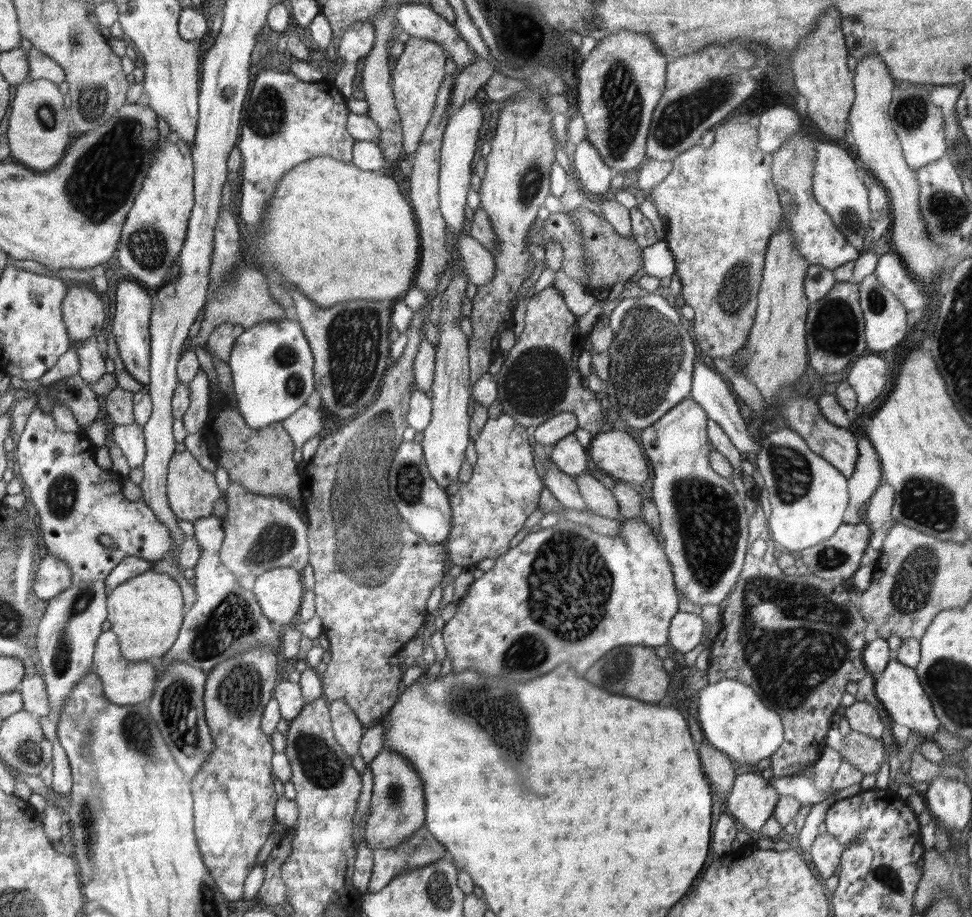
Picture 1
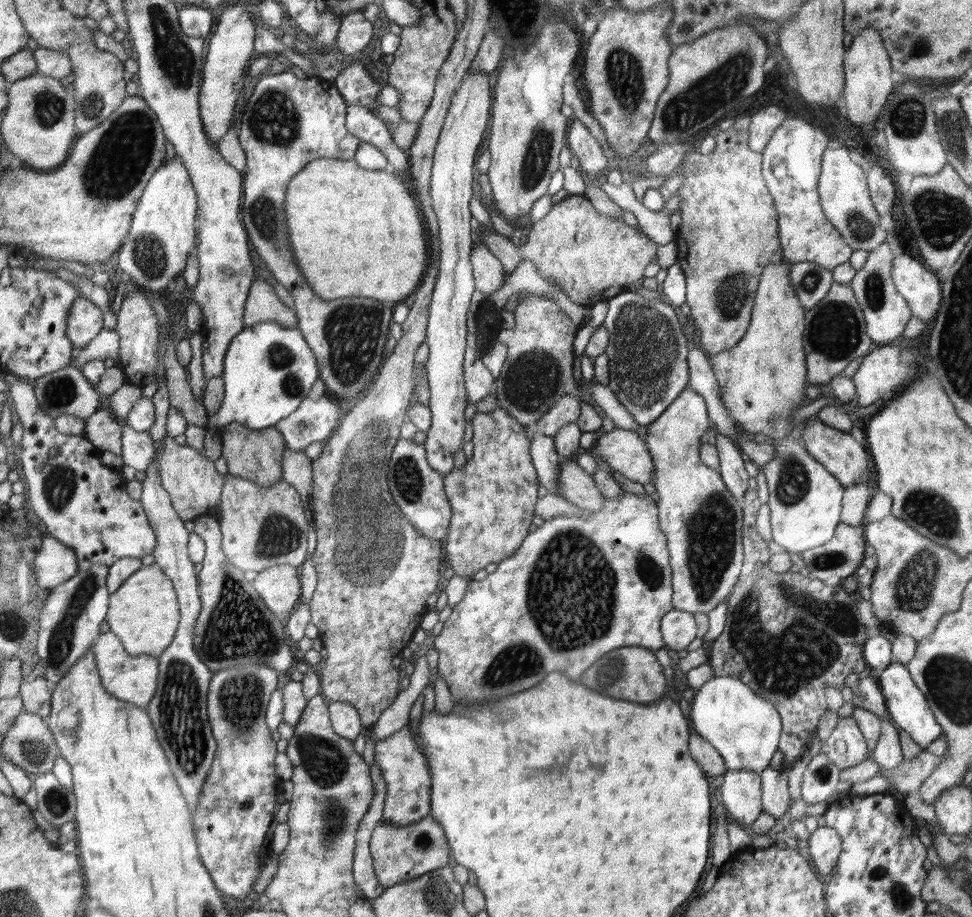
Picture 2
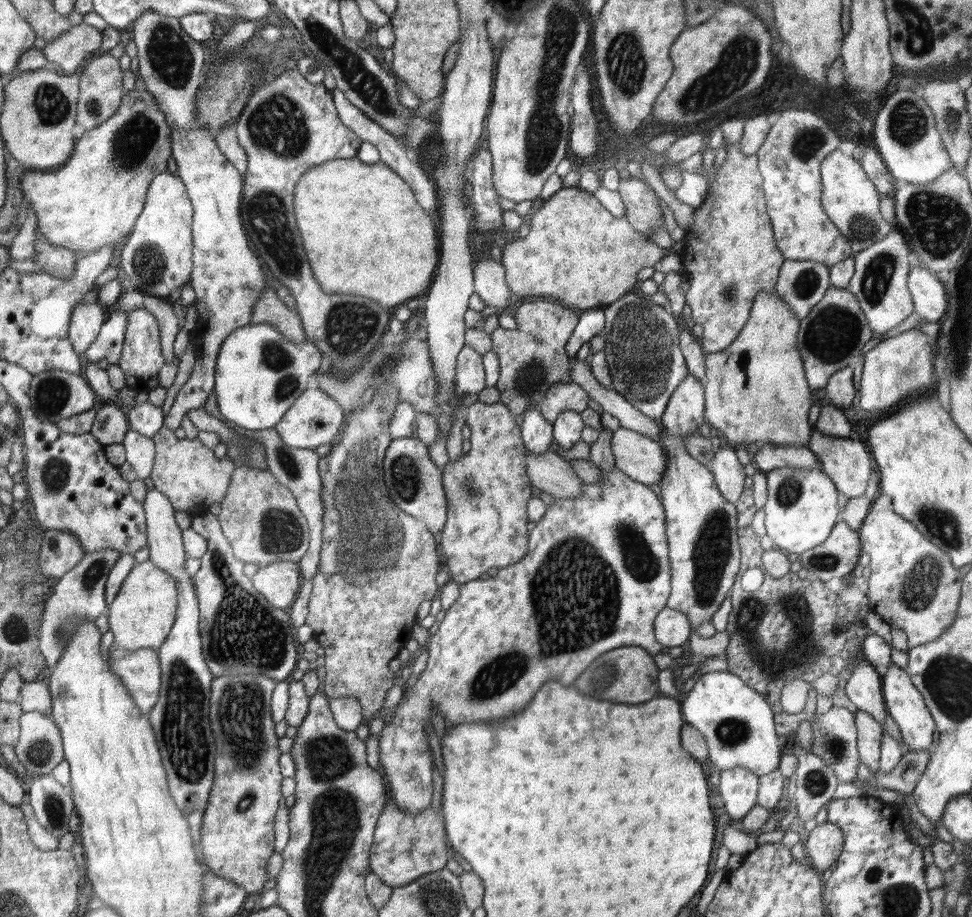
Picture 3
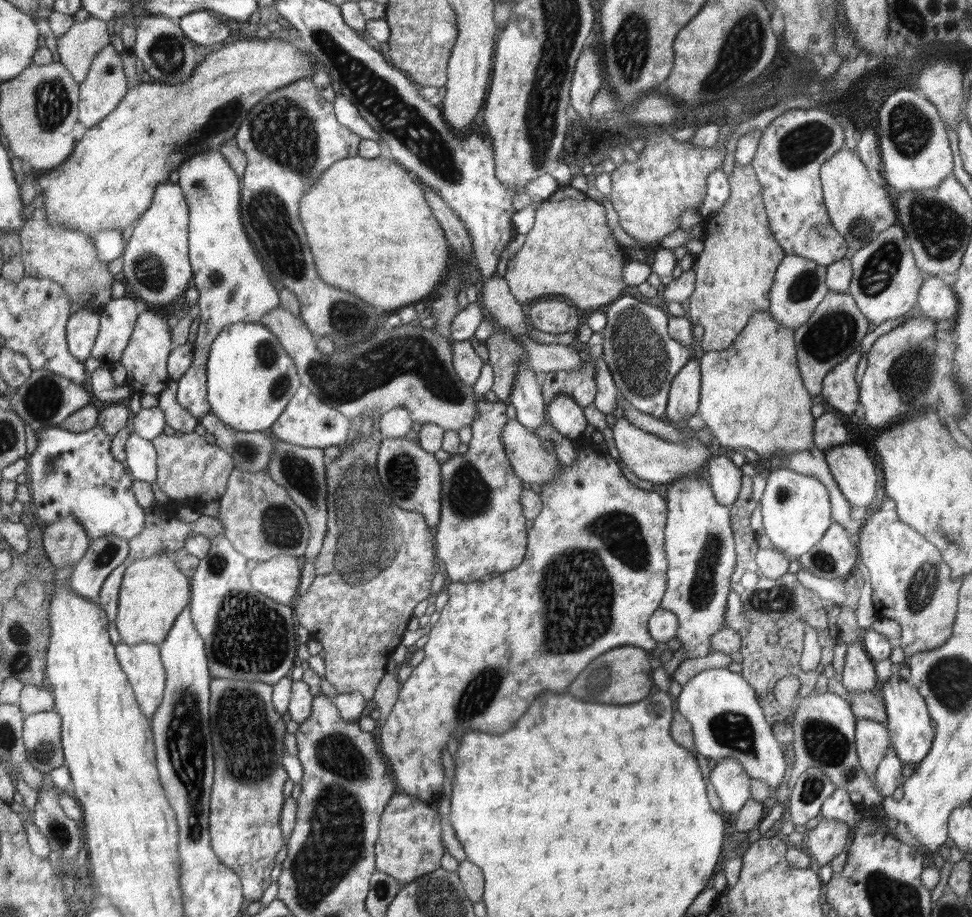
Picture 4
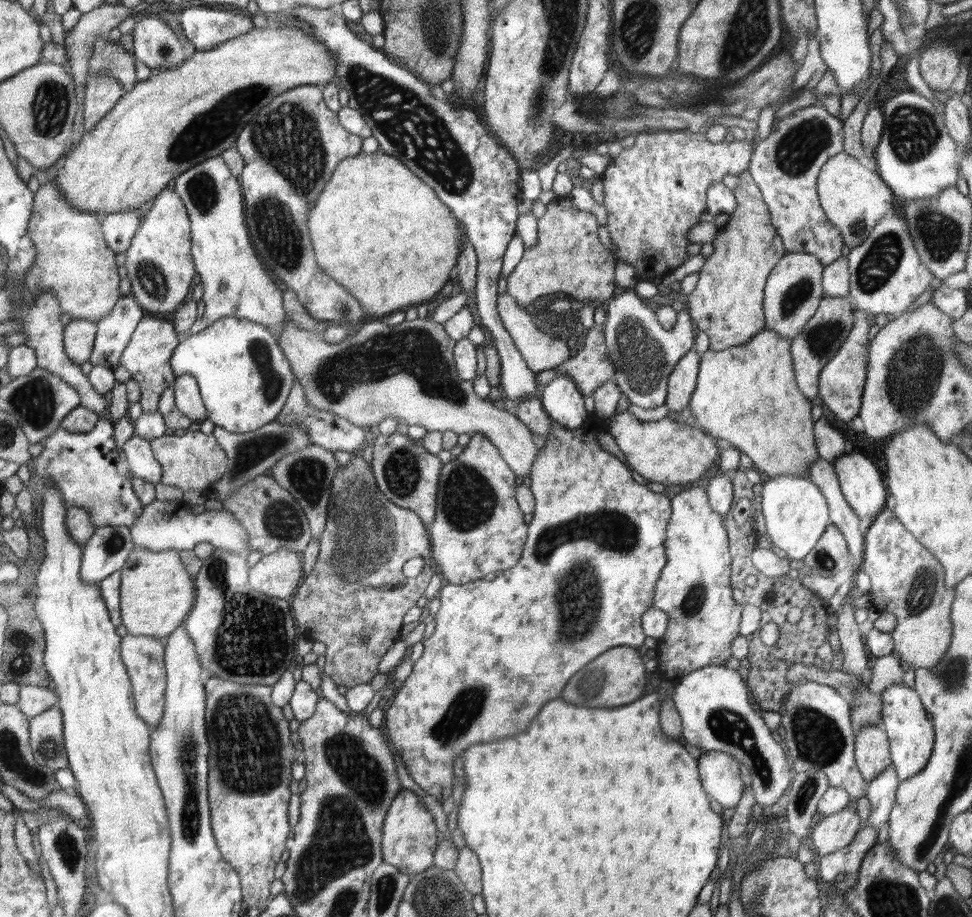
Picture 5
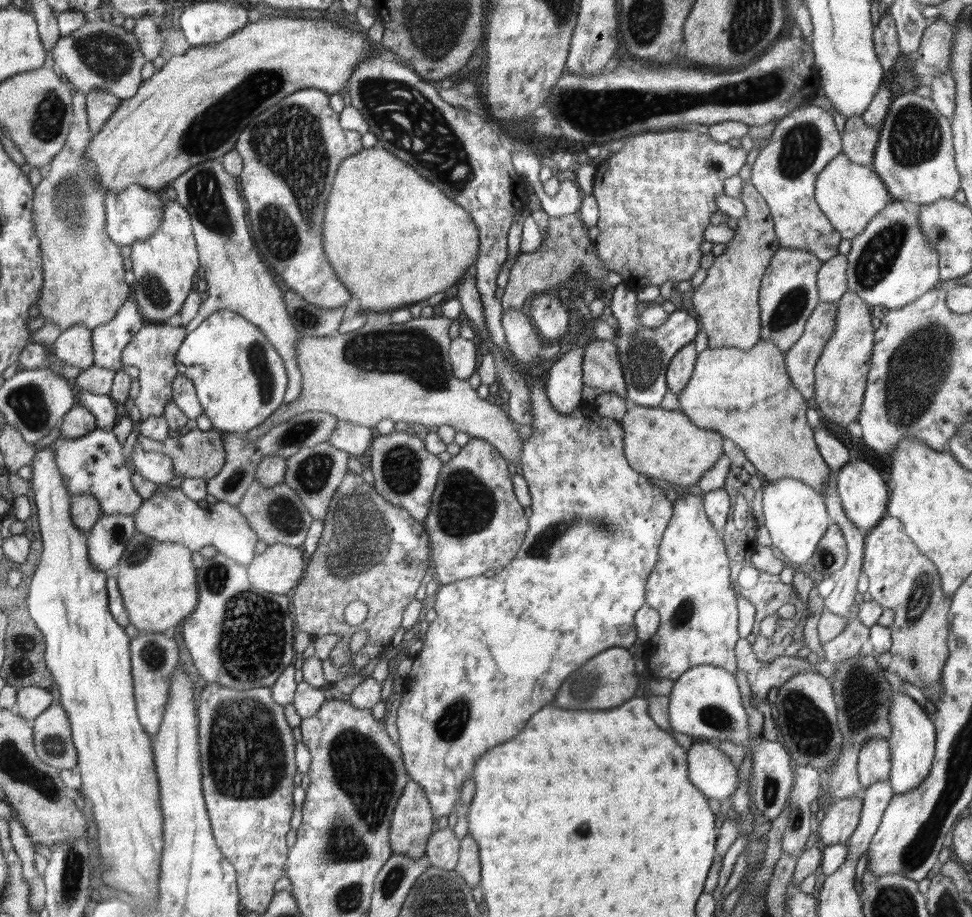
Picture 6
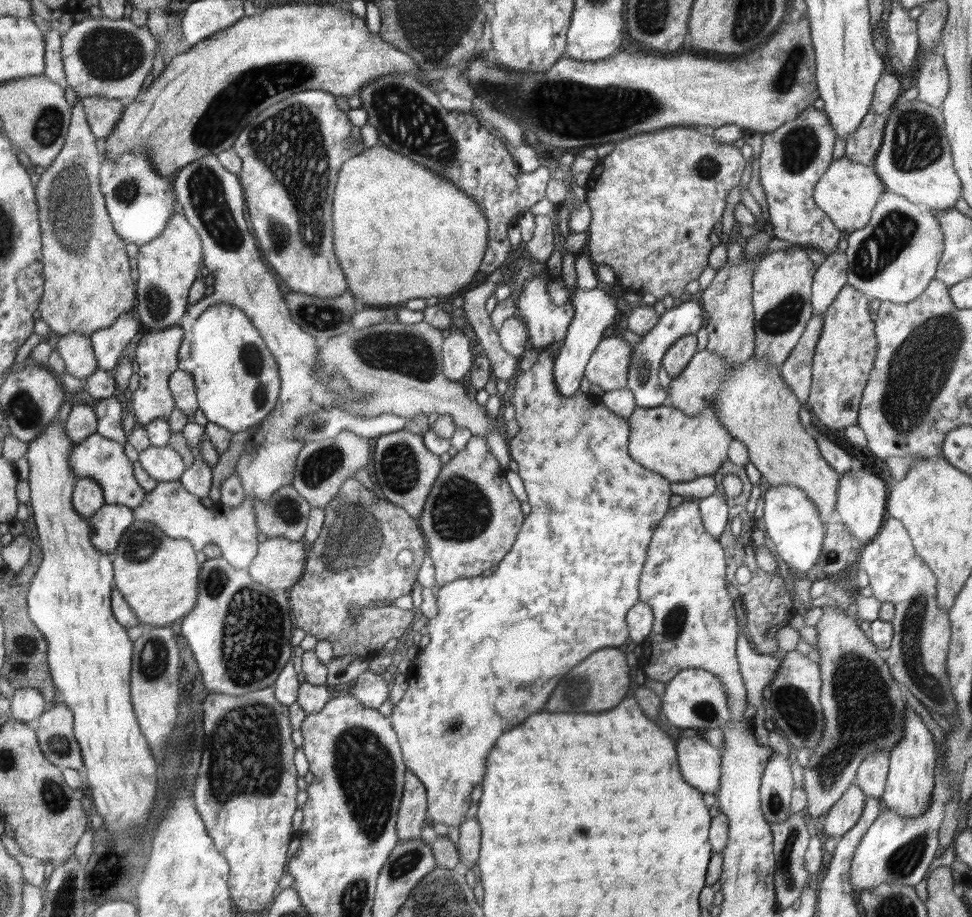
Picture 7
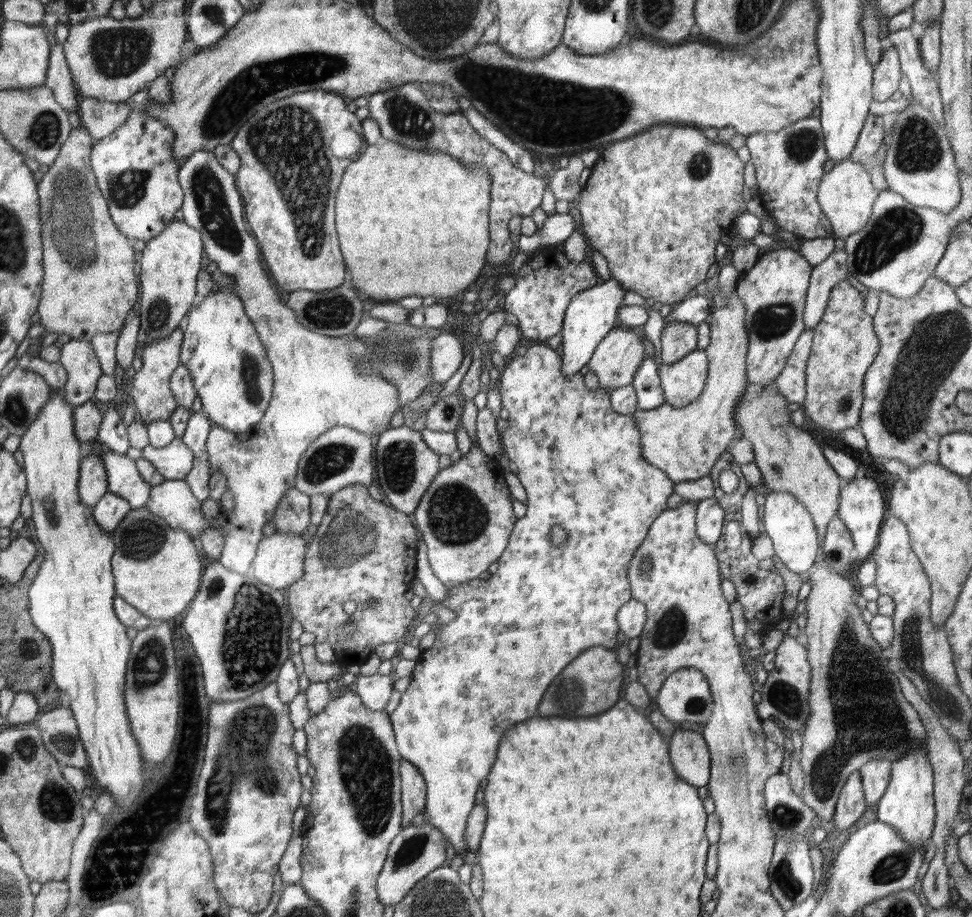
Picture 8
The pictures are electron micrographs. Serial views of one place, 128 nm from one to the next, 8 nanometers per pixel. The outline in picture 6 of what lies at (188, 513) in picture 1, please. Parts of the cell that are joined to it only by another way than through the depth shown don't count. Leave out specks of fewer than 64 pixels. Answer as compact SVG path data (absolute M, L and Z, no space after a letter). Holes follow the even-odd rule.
M194 428L192 431L183 432L178 438L168 438L165 442L155 442L146 436L139 435L137 442L146 452L166 453L174 463L174 476L176 478L184 476L184 480L194 477L208 480L216 476L225 463L223 442L216 429L202 432Z

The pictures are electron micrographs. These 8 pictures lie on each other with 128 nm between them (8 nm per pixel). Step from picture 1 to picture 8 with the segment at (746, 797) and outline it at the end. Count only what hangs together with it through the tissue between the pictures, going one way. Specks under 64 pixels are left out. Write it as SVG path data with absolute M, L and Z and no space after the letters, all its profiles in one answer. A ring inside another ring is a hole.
M676 729L670 742L670 762L674 772L692 786L706 787L710 775L710 750L700 732Z

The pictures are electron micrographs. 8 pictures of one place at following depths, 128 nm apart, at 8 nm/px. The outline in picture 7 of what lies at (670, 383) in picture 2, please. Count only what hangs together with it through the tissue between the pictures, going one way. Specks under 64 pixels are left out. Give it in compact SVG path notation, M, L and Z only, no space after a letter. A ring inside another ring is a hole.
M686 297L678 301L671 310L666 310L659 318L657 324L646 335L640 338L640 342L632 350L632 361L628 374L628 386L630 392L634 393L634 400L637 406L642 408L654 408L668 402L666 389L660 386L658 371L666 350L678 341L678 338L686 334L696 334L705 325L705 311L698 302L697 297Z

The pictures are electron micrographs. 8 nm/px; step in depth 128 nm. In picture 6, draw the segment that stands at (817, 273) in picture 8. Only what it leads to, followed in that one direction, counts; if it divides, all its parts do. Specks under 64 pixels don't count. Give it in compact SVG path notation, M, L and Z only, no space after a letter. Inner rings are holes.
M838 253L822 263L817 274L818 297L821 302L837 304L848 291L847 256Z

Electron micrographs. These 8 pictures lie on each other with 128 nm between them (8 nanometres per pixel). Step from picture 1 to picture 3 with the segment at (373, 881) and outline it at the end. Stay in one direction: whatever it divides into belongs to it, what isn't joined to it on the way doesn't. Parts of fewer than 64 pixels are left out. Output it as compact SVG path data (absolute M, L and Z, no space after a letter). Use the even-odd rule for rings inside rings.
M390 802L382 810L374 833L370 850L371 872L391 888L410 884L422 875L444 869L451 857L443 816L431 807L417 814L407 814L396 802Z

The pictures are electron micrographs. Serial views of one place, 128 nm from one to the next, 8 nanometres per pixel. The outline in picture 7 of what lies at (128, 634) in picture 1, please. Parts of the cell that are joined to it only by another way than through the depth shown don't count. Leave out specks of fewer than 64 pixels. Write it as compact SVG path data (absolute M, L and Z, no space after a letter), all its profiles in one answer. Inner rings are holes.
M144 519L134 520L124 530L113 558L114 585L121 593L138 620L145 626L166 626L180 622L196 605L201 564L196 559L196 549L186 538L170 538L156 524Z

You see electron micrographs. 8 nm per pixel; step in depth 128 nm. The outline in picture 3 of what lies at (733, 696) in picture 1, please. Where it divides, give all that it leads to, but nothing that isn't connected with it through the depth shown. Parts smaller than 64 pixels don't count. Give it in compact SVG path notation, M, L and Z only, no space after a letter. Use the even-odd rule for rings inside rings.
M728 671L708 672L684 695L681 707L683 720L704 737L708 761L716 769L744 767L760 777L774 773L779 767L783 750L774 724L774 712L764 697L746 686L738 675Z

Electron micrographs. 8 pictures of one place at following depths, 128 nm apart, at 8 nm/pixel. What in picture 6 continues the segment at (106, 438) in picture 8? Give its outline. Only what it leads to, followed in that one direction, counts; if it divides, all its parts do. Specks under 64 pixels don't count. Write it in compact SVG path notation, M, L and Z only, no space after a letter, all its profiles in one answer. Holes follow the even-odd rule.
M76 388L77 404L86 407L95 418L97 428L113 432L118 420L117 404L108 395L90 394L88 390Z

